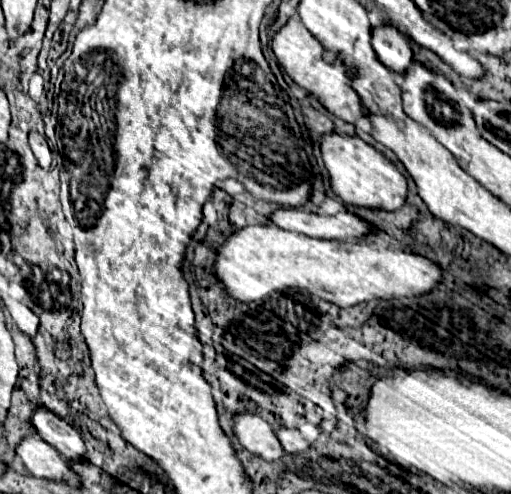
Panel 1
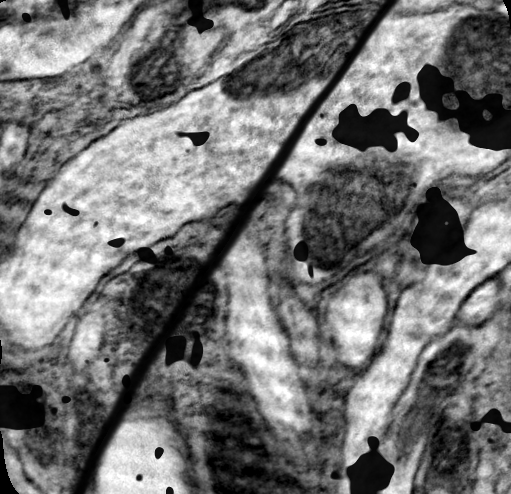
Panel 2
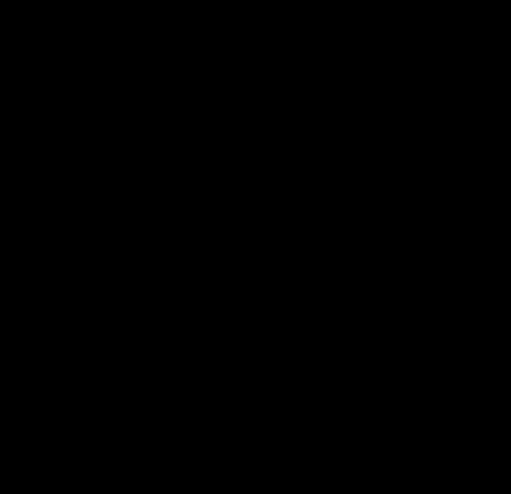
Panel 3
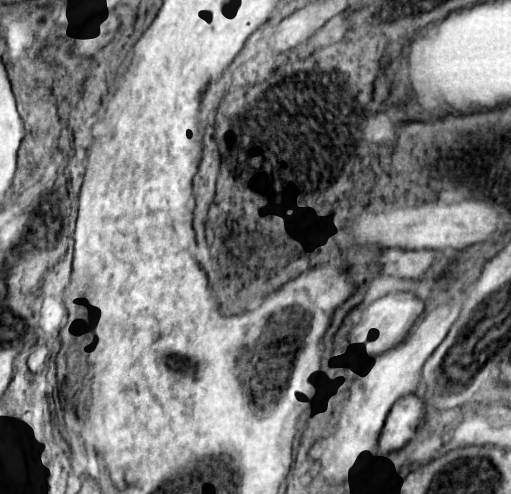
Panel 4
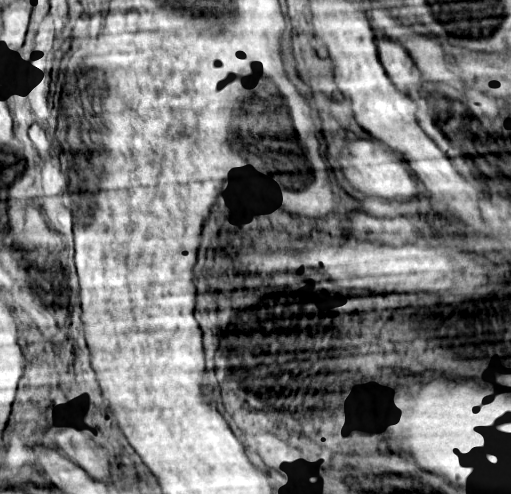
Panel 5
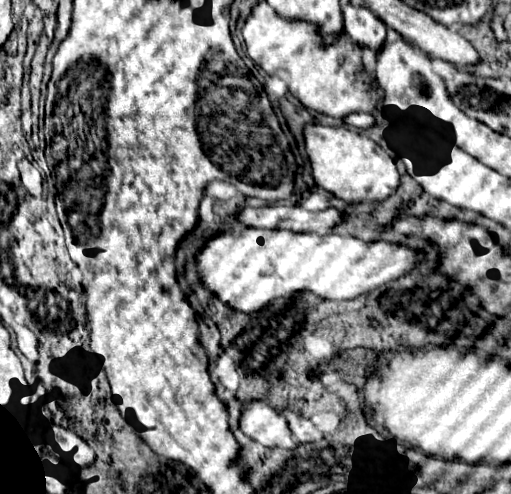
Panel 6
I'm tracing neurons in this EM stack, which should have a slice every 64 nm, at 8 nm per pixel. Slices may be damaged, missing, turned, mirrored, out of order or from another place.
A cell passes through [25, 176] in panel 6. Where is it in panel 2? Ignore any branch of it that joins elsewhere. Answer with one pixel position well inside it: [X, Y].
[287, 8]

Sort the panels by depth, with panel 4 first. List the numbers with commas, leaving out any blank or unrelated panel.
4, 5, 2, 1, 6

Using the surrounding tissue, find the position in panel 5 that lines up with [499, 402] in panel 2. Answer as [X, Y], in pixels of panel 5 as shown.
[496, 72]

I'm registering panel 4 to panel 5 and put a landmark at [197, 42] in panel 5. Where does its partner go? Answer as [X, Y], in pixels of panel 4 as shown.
[196, 452]

